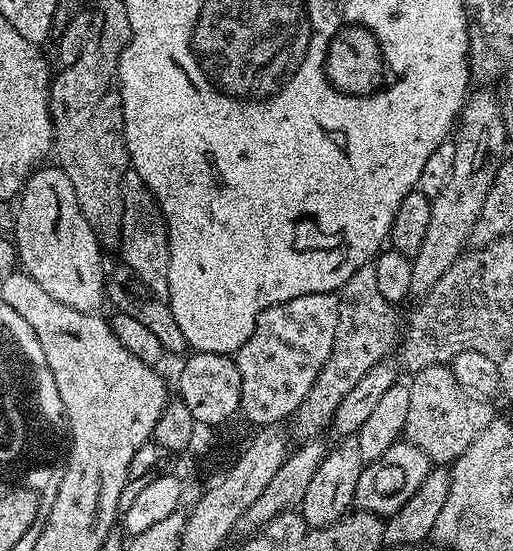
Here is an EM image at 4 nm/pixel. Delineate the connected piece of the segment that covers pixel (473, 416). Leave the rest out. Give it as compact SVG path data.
M445 365L425 367L416 372L412 379L408 384L411 403L408 406L404 438L418 447L428 457L430 464L452 464L495 418L494 404L467 394L459 381L455 381L452 370Z

